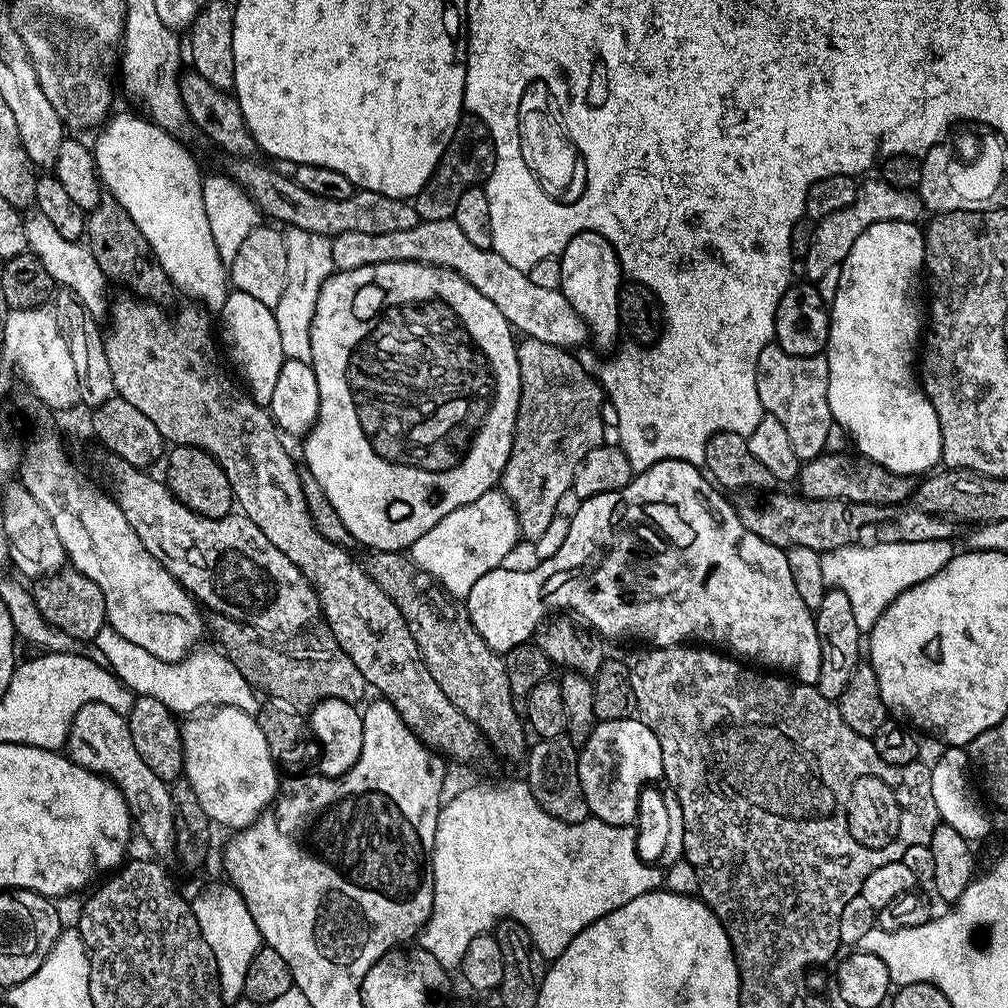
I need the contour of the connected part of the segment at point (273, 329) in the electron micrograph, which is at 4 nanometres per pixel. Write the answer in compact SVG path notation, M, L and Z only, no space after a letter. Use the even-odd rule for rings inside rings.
M232 290L229 291L226 302L218 313L218 319L220 319L221 326L224 327L224 340L228 343L228 352L232 355L232 360L236 363L241 378L244 379L245 385L243 384L243 387L256 404L261 406L271 405L274 398L274 385L278 383L278 374L282 370L286 359L282 350L282 338L278 334L275 311L262 306L262 302L258 302L250 294L242 294Z

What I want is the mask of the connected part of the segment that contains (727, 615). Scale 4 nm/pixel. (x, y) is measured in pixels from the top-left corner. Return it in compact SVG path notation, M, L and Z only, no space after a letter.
M665 458L658 460L639 474L633 475L632 480L625 488L614 489L612 492L600 493L596 497L581 499L576 504L578 505L576 513L571 513L568 521L568 533L564 536L562 546L550 558L540 560L537 563L537 568L501 566L490 570L490 574L482 574L482 578L478 578L478 582L474 583L473 589L466 597L466 603L469 604L466 613L488 647L492 648L494 652L503 654L509 652L514 646L529 643L535 637L540 625L551 613L548 611L551 608L557 608L560 611L557 613L560 614L568 614L568 611L572 611L573 614L571 613L571 615L577 621L585 620L589 624L585 625L595 635L607 638L609 641L611 641L610 639L620 640L623 636L633 636L636 640L645 640L645 645L657 648L680 646L685 642L699 642L704 646L719 646L737 657L749 656L752 660L761 660L765 664L761 664L765 669L791 674L801 684L816 685L822 666L816 617L813 609L808 608L806 602L802 602L802 597L798 595L798 590L794 587L794 578L790 574L787 551L771 545L770 542L763 541L762 538L742 526L729 497L699 467L696 469L694 465L688 463L687 459L670 460Z

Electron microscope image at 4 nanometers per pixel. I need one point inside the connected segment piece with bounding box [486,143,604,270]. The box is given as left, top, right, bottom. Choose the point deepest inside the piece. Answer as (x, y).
(528, 223)

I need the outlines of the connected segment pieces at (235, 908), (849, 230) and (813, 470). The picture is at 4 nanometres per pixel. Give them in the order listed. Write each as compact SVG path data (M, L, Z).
M223 886L224 888L212 888L209 892L204 892L200 896L200 901L195 901L194 911L200 918L200 929L206 938L206 942L210 946L210 950L214 954L214 958L218 962L218 974L220 975L220 994L225 1001L240 1000L244 994L246 986L246 970L250 970L250 962L254 958L254 954L262 946L260 939L260 931L254 922L254 918L250 914L250 910L246 906L246 902L238 894L238 890L231 886Z
M879 178L868 180L865 184L863 181L857 187L854 202L850 202L846 210L834 210L834 214L818 221L814 238L810 238L810 250L806 250L806 254L802 257L804 272L808 275L805 277L815 282L822 278L822 274L826 274L826 270L839 268L846 254L850 254L850 246L854 246L859 236L866 230L870 230L874 222L890 222L891 220L916 222L921 219L920 212L922 213L922 205L915 191L895 188Z
M825 451L801 467L798 477L799 495L810 499L842 499L846 501L879 501L902 504L916 490L917 481L910 476L888 472L880 464L859 454L847 456L844 452Z

